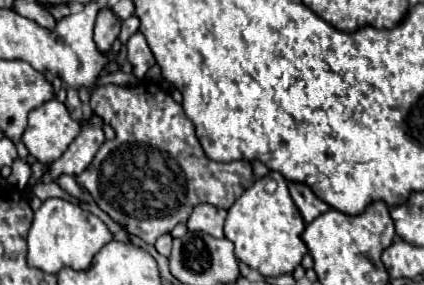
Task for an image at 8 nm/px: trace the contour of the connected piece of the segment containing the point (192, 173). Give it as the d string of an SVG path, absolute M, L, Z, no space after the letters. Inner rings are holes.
M147 80L133 88L127 86L99 86L91 92L91 110L111 124L115 130L115 140L105 142L95 154L91 166L77 176L79 186L89 190L97 206L107 212L117 224L127 228L129 234L143 238L147 244L155 244L155 240L167 232L171 232L177 224L187 222L193 208L197 204L213 204L217 208L229 210L231 204L251 186L255 184L255 176L249 162L213 162L205 156L191 120L185 116L183 106L177 104L159 84Z

